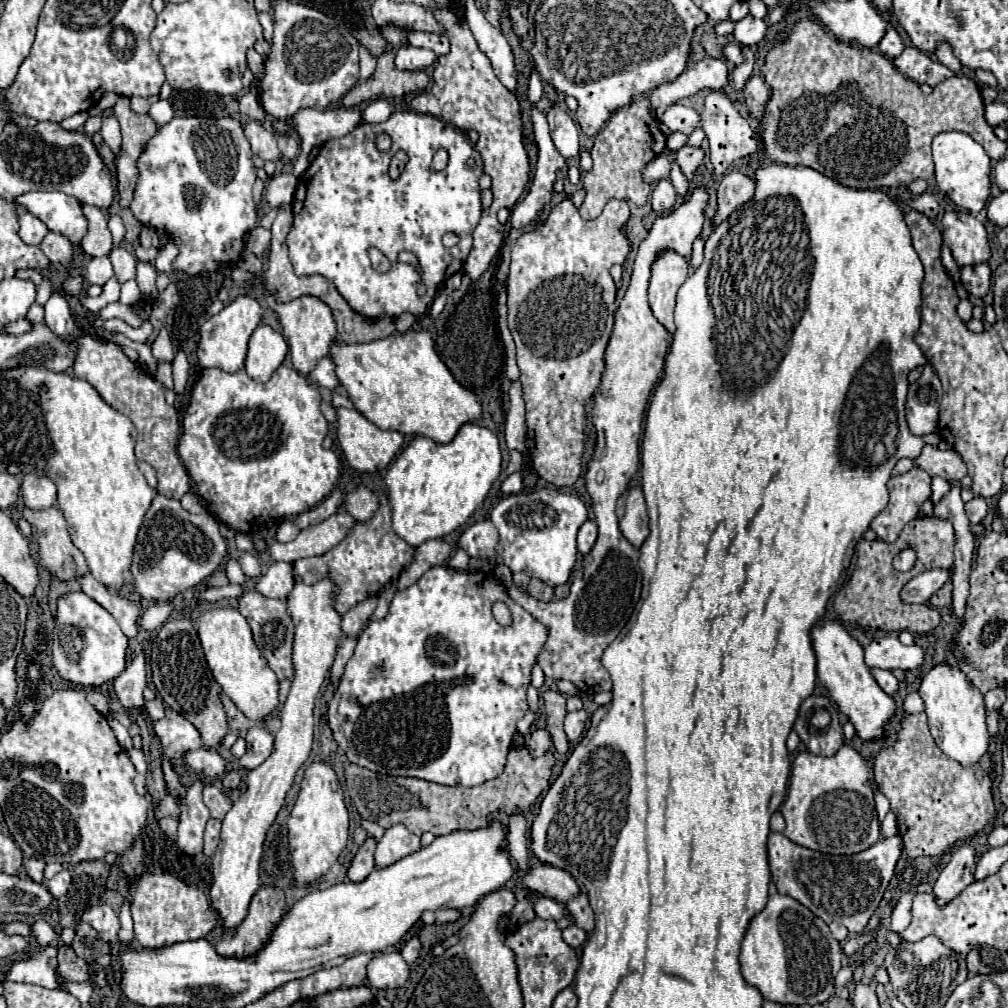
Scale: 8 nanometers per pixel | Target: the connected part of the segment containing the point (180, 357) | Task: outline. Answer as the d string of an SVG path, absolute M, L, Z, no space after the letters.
M182 351L176 353L176 357L174 357L172 377L174 377L174 391L176 393L184 393L186 379L188 379L188 361L186 361L186 355Z

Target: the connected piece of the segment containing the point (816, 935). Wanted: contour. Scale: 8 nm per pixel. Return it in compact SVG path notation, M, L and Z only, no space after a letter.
M772 895L764 911L760 911L748 925L746 937L742 941L740 967L744 979L756 987L764 999L780 1005L818 1005L826 1003L834 993L834 979L842 967L842 947L832 937L828 925L816 917L810 909L800 905L796 899L788 895Z

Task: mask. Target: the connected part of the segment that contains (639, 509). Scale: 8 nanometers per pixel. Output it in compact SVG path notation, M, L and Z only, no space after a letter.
M640 487L630 489L630 495L626 499L626 515L620 521L620 531L636 549L640 549L650 535L646 503Z

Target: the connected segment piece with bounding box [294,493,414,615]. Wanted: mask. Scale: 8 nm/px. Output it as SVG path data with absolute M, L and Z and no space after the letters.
M378 493L378 497L380 497L380 509L370 521L356 523L356 527L348 533L348 537L342 543L338 543L334 549L330 549L328 553L310 557L310 559L298 559L294 563L294 569L296 569L294 573L302 577L304 583L318 581L318 577L326 571L332 573L332 579L340 587L340 595L336 597L336 609L342 615L356 603L364 601L366 597L380 593L382 587L394 577L398 577L398 573L410 563L412 553L414 553L414 547L408 545L404 539L400 539L392 531L390 505L386 501L386 495Z

